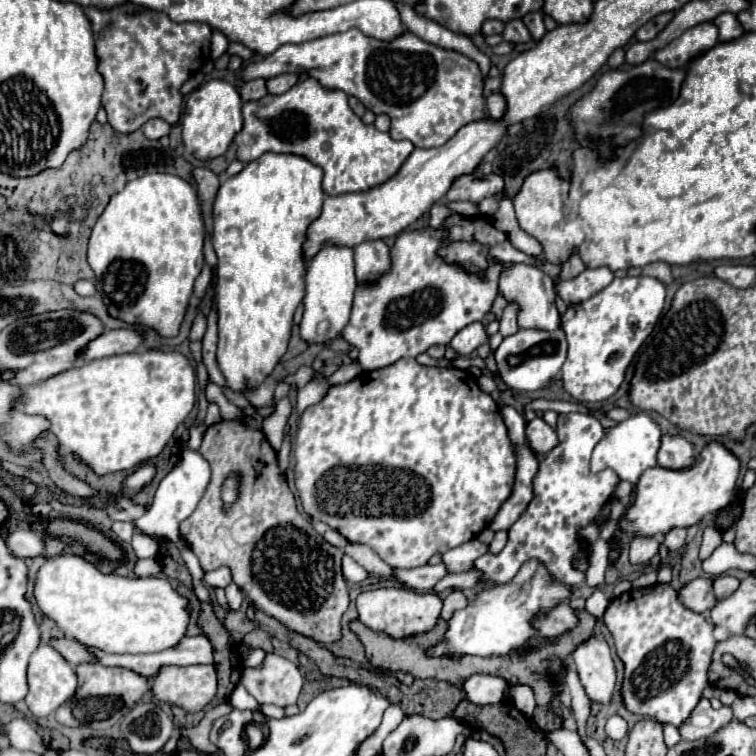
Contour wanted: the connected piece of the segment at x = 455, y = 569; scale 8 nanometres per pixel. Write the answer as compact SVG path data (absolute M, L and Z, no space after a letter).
M472 538L452 550L448 550L442 560L448 568L448 574L460 574L460 572L470 572L474 570L474 560L484 556L488 552L488 544L480 542L478 538Z

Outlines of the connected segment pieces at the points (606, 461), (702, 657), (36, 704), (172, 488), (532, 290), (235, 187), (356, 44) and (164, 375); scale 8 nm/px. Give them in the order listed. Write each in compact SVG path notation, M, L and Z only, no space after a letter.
M636 412L630 418L618 422L612 428L604 430L604 438L596 444L594 452L592 452L592 472L600 472L604 468L612 468L620 480L628 480L628 482L636 482L640 478L640 474L646 468L654 468L656 464L656 454L662 442L662 428L660 424L646 412Z
M654 584L648 588L632 588L622 596L614 598L604 612L604 624L614 636L616 652L624 662L624 684L622 696L630 712L650 716L662 724L674 724L676 728L690 716L698 700L702 698L702 690L708 686L708 668L712 662L712 652L716 646L714 626L704 614L698 614L686 608L680 602L678 590L670 584Z
M40 644L30 658L28 686L30 686L30 692L26 696L26 704L34 716L42 718L56 712L56 708L60 708L70 696L74 696L78 680L76 680L74 668L50 644Z
M186 450L182 454L182 460L160 482L160 486L154 494L152 508L140 520L136 520L136 528L142 534L156 534L156 536L162 536L166 540L178 542L180 522L184 522L194 512L194 508L198 506L198 500L206 492L208 482L210 482L210 464L202 458L202 454L198 450Z
M506 264L500 276L500 294L510 302L516 300L520 304L518 324L520 328L540 328L540 330L556 330L560 326L560 312L556 308L556 290L554 280L542 270L526 264Z
M262 154L248 162L240 174L228 178L214 200L214 230L212 242L218 254L218 366L236 392L264 382L284 356L290 334L292 316L306 292L306 264L302 244L306 242L308 226L320 216L324 202L322 168L294 154Z
M352 28L350 32L324 36L318 40L310 40L306 44L284 44L274 54L264 56L260 62L254 60L248 66L244 66L240 72L240 78L244 82L254 80L254 78L268 80L268 78L274 78L286 72L296 72L296 74L304 72L320 80L320 84L326 88L338 88L338 90L344 90L346 94L356 96L374 114L388 114L392 120L390 136L394 140L410 140L418 148L442 146L452 134L458 132L458 128L462 128L464 124L472 120L486 116L484 112L486 102L482 98L484 78L482 78L478 64L460 52L444 50L434 44L428 44L420 40L418 36L414 36L412 32L406 32L404 36L392 42L380 42Z
M136 352L90 360L82 366L48 378L38 386L22 390L26 414L42 414L50 420L50 430L62 446L84 460L96 474L130 470L162 452L174 430L186 420L196 402L196 374L188 358L180 352Z

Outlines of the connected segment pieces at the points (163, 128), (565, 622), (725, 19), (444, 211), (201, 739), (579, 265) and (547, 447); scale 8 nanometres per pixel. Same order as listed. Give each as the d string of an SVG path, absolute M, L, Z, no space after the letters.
M152 118L152 120L148 120L148 122L144 124L142 132L144 132L144 136L150 138L150 140L160 140L162 136L166 136L166 134L170 132L170 124L164 122L164 120L160 120L160 118Z
M560 604L556 606L548 616L536 620L536 628L538 628L538 634L544 638L544 640L554 640L558 638L560 634L572 630L578 626L578 616L576 616L576 610L570 608L570 604Z
M724 12L722 16L716 16L712 22L718 28L718 42L730 42L730 40L736 40L738 36L744 34L740 22L730 12Z
M434 204L432 210L428 212L428 224L430 226L440 226L442 220L450 214L450 210L446 206L440 206L440 204Z
M220 704L220 706L212 708L212 710L206 710L204 718L202 718L196 726L192 726L192 728L182 728L182 730L180 730L180 734L182 734L184 738L188 738L188 740L190 740L190 744L192 744L198 752L212 754L212 752L216 752L216 750L218 750L218 748L214 748L214 744L208 740L208 734L210 734L212 722L214 722L216 718L224 716L224 714L226 714L226 712L230 712L230 710L232 710L232 706L230 706L230 704Z
M572 252L568 256L568 260L562 264L562 278L574 278L576 274L580 274L584 270L584 262L580 260L580 254L578 252Z
M534 418L528 428L526 428L526 436L530 440L532 452L538 456L544 456L546 452L550 452L552 448L558 446L558 436L556 432L542 420L542 418Z

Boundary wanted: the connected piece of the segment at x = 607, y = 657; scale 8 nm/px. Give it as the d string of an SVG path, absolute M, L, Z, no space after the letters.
M594 634L574 650L574 664L586 694L594 702L610 704L616 684L616 666L606 640Z

